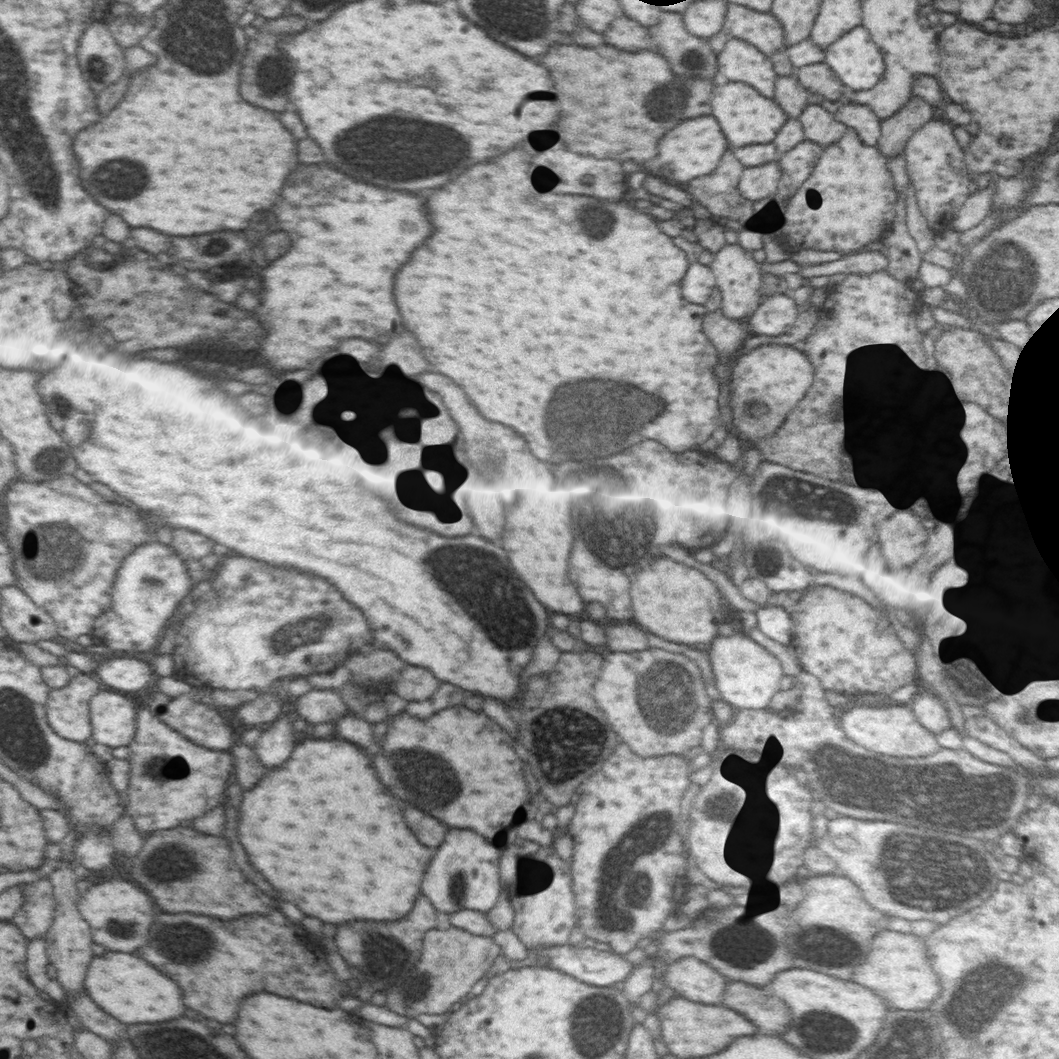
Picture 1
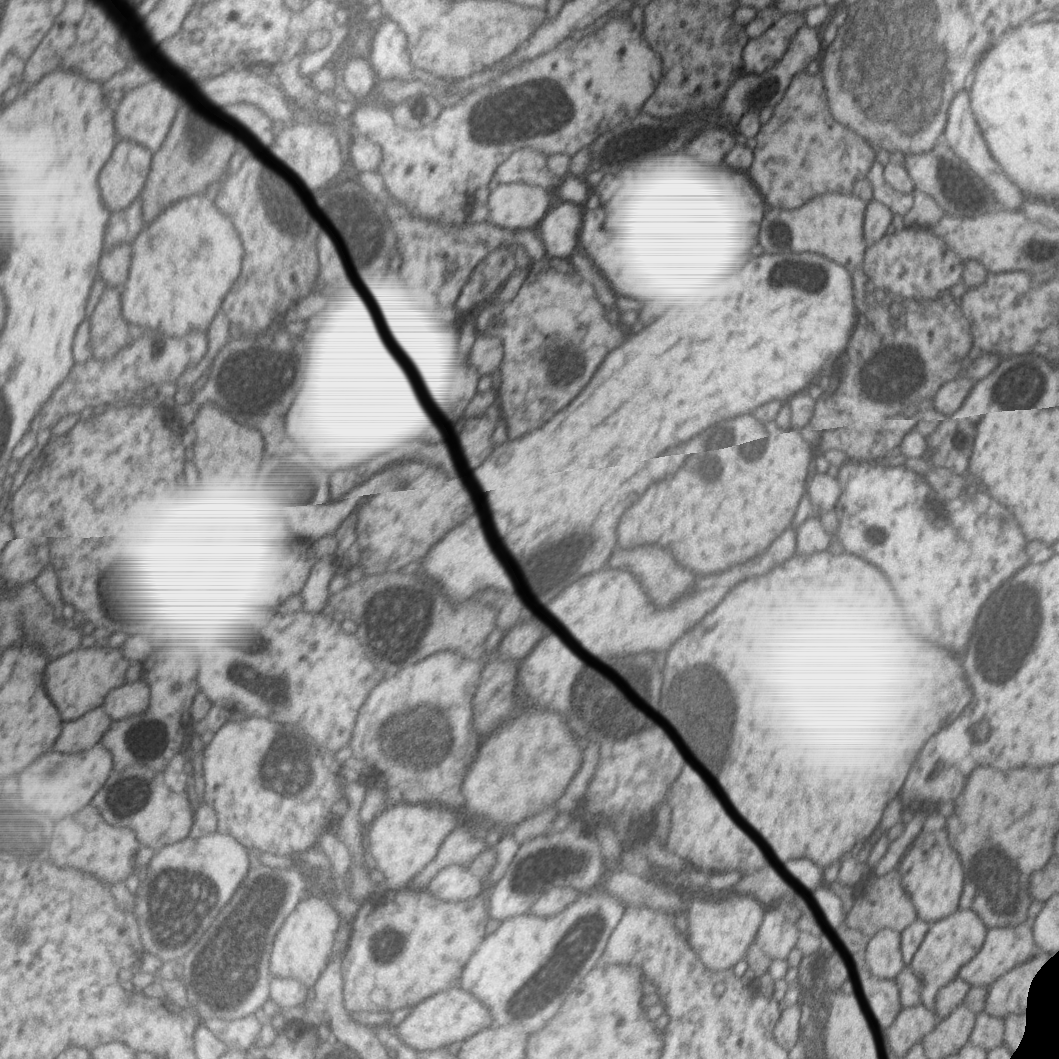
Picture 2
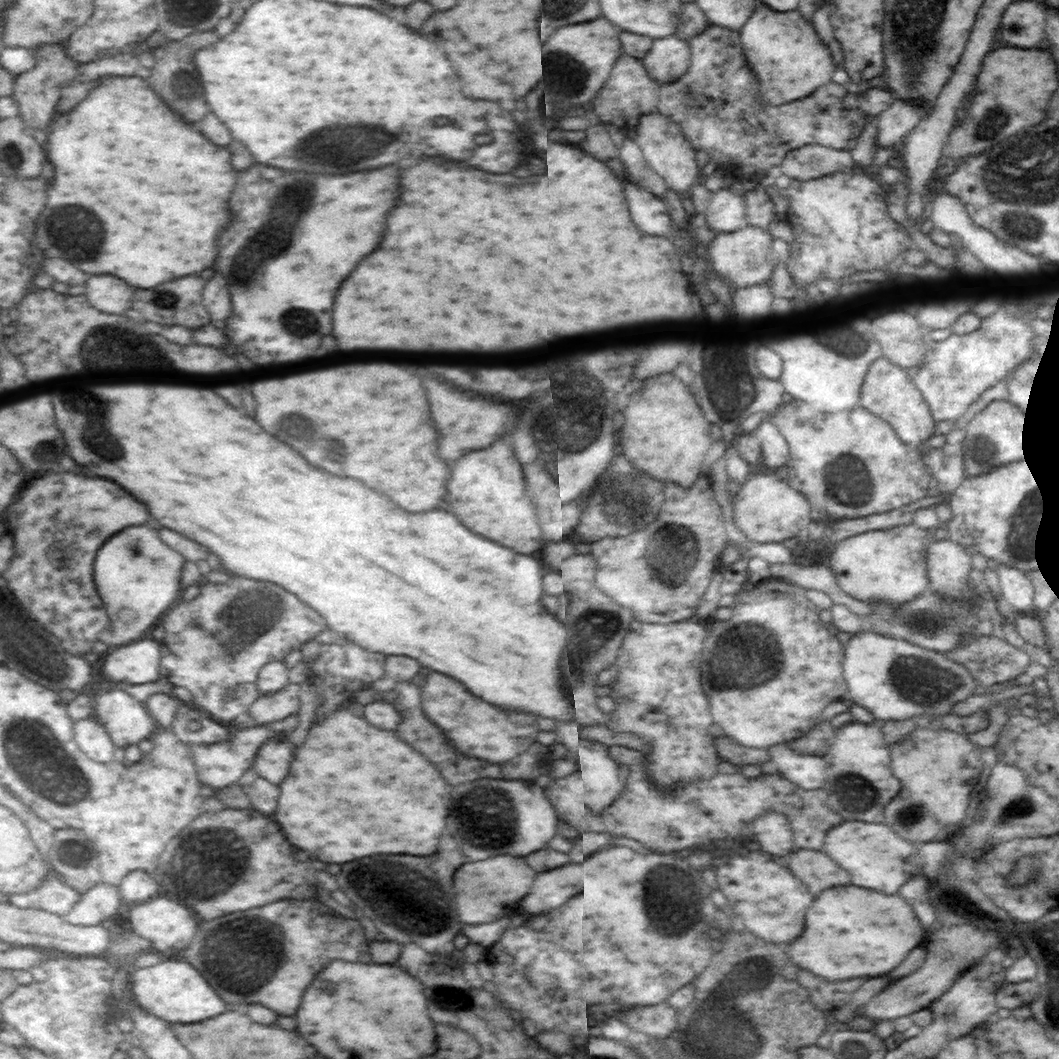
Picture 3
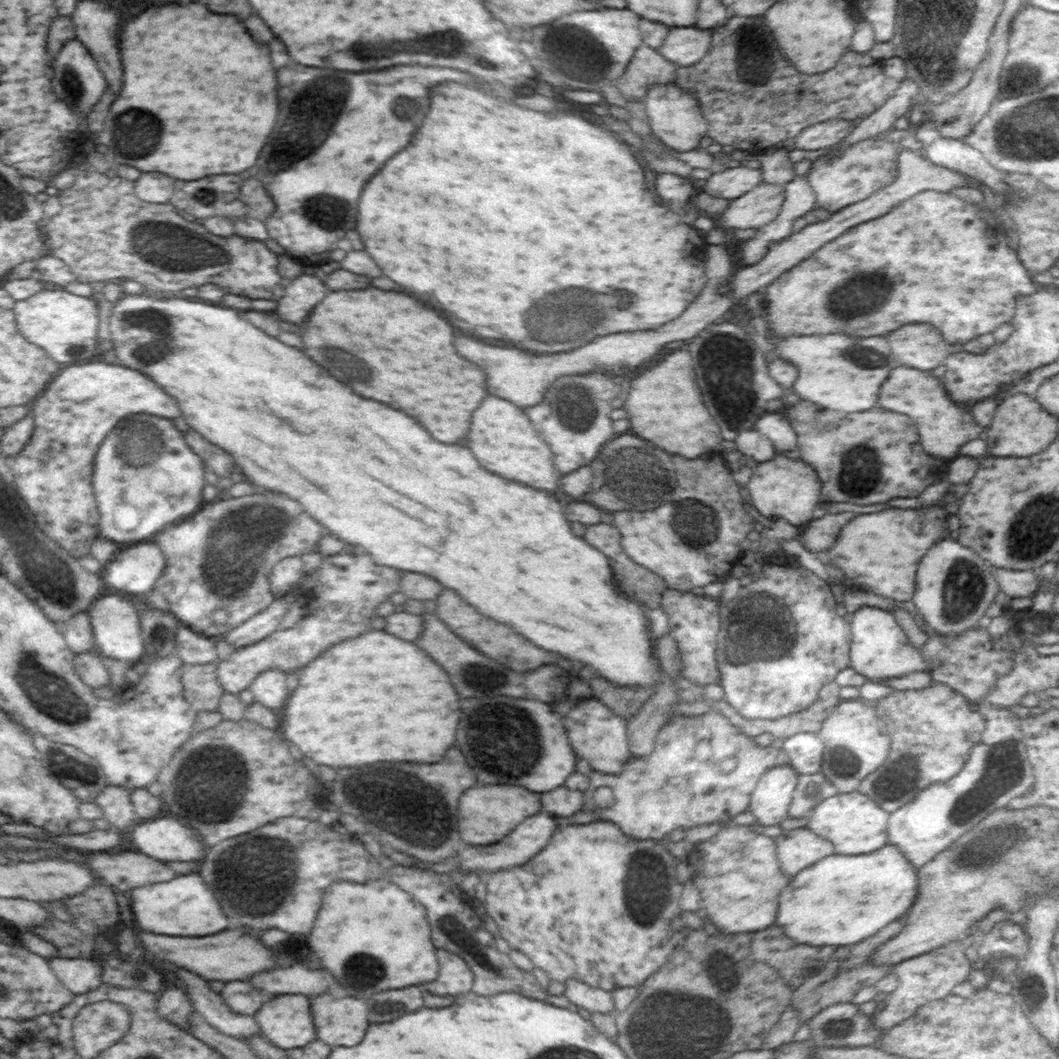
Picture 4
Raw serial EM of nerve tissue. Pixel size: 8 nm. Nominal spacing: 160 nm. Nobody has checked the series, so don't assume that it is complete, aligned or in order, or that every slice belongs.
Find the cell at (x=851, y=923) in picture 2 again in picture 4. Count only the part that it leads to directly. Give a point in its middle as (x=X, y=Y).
(x=648, y=68)

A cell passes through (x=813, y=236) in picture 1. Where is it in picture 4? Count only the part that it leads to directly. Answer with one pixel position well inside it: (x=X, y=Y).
(x=812, y=25)

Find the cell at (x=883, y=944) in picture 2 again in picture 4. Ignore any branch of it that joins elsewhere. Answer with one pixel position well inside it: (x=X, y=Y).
(x=685, y=47)

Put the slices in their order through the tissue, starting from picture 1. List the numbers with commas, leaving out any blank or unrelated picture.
1, 2, 3, 4

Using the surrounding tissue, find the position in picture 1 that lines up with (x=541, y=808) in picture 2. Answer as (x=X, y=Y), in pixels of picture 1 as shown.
(x=706, y=562)

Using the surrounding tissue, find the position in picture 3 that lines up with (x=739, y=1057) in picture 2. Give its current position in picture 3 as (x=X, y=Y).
(x=848, y=201)

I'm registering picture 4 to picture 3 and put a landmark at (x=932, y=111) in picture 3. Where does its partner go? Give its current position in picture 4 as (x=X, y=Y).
(x=952, y=74)

